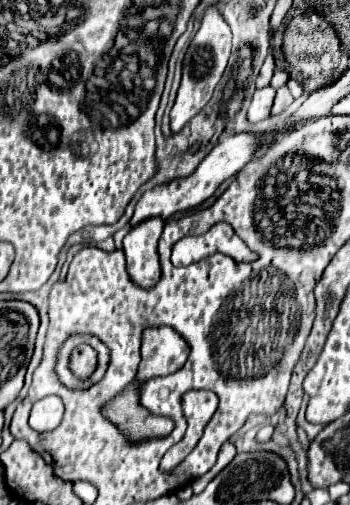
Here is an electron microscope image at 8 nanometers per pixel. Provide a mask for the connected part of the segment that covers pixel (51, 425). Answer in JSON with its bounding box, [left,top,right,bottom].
[28,396,62,432]

